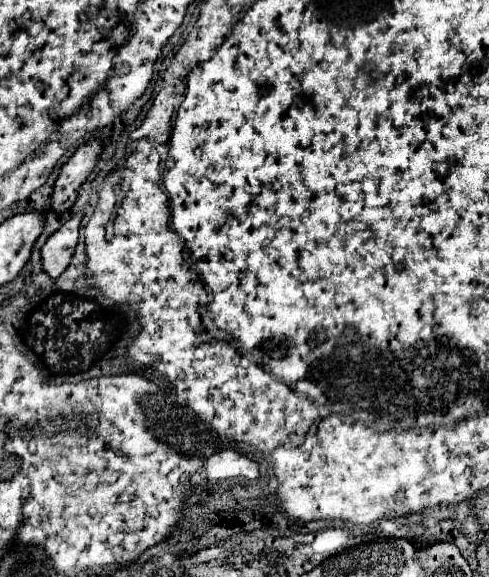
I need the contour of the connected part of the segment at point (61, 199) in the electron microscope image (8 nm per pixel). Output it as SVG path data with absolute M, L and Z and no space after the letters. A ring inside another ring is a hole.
M90 140L88 144L80 146L76 150L76 154L60 168L60 174L56 178L56 184L54 184L54 190L50 196L50 210L54 214L66 212L74 204L74 200L78 196L78 188L92 172L100 152L102 152L100 142Z

